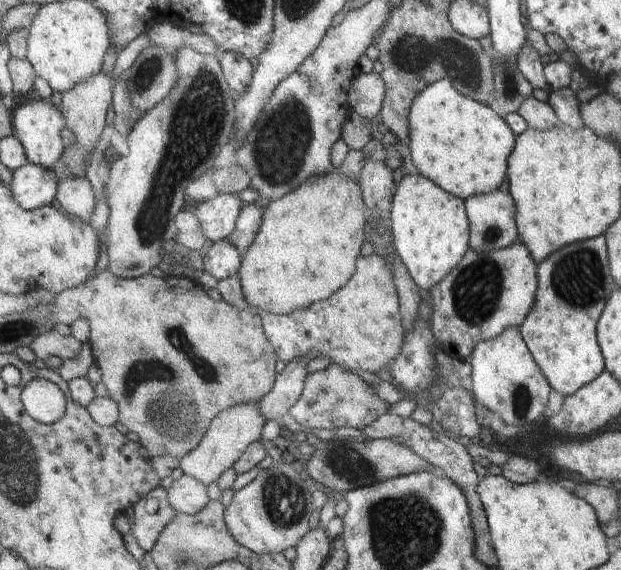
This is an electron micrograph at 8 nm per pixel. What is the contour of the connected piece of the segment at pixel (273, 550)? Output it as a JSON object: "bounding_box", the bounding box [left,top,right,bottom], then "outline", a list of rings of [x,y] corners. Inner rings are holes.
{"bounding_box":[226,462,315,554],"outline":[[[279,462],[267,470],[262,470],[254,481],[235,492],[233,501],[226,510],[226,522],[231,534],[245,548],[249,548],[257,554],[277,554],[285,552],[289,548],[298,548],[301,540],[312,531],[311,520],[313,520],[315,508],[313,492],[307,488],[307,481],[301,476],[301,468],[291,462]]]}

